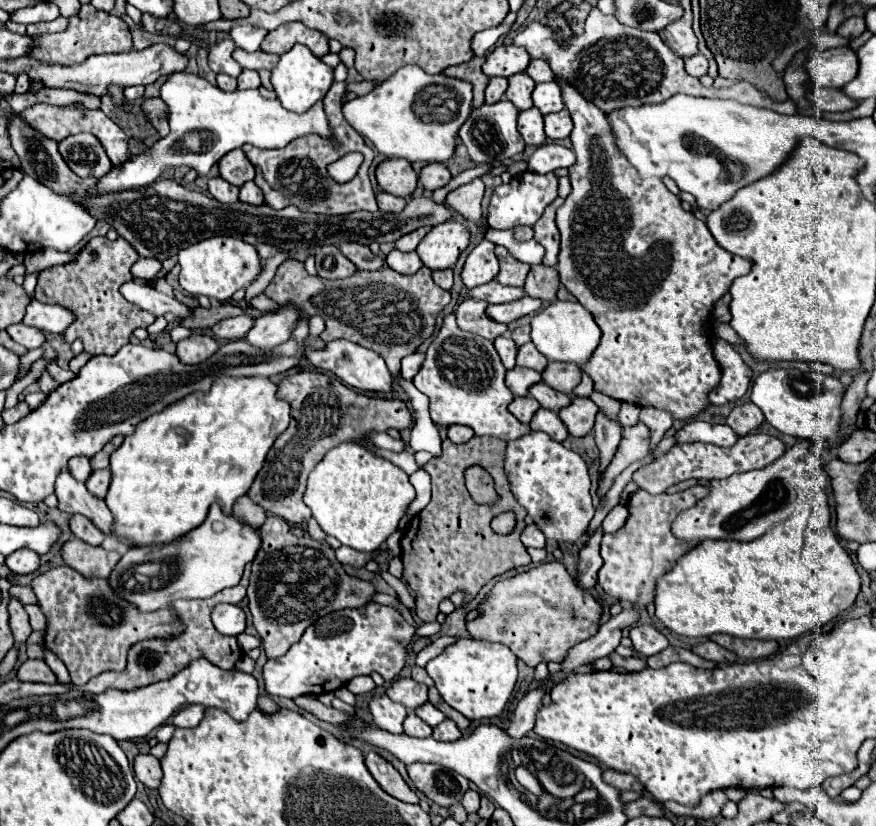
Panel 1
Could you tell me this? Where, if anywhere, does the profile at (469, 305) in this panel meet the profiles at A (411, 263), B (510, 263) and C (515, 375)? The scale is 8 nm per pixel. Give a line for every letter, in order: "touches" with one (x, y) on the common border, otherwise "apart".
A: apart
B: apart
C: apart

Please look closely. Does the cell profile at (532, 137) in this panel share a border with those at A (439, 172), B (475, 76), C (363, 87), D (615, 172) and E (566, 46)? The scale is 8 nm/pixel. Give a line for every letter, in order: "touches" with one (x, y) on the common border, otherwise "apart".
A: apart
B: apart
C: apart
D: apart
E: apart

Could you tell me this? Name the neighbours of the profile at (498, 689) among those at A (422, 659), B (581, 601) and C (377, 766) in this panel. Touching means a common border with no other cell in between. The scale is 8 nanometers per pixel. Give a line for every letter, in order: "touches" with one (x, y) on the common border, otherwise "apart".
A: touches (440, 653)
B: touches (499, 643)
C: apart

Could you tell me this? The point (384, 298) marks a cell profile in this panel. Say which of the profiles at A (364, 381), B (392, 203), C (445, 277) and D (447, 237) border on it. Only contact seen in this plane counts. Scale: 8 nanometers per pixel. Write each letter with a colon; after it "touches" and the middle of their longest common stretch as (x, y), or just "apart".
A: touches (368, 348)
B: apart
C: touches (437, 283)
D: touches (428, 267)

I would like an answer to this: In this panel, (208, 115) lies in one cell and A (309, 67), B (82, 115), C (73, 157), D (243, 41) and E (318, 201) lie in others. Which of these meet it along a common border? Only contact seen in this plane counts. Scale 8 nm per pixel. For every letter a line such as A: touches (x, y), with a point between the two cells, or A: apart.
A: touches (294, 111)
B: touches (123, 162)
C: touches (106, 173)
D: apart
E: touches (296, 137)

